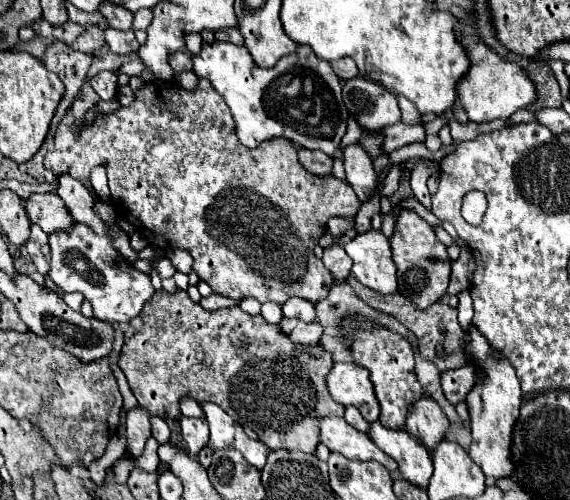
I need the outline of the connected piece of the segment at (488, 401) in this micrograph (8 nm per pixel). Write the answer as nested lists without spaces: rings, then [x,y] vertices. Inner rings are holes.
[[[475,327],[467,335],[465,349],[471,355],[471,363],[479,367],[479,375],[481,375],[481,381],[467,395],[467,405],[471,415],[471,435],[473,435],[469,457],[477,465],[481,465],[487,479],[509,477],[515,469],[511,459],[511,433],[513,433],[513,425],[519,419],[519,407],[523,395],[519,389],[519,381],[515,377],[515,369],[507,359],[495,361],[491,357],[491,345],[483,339],[483,335],[477,333]]]

